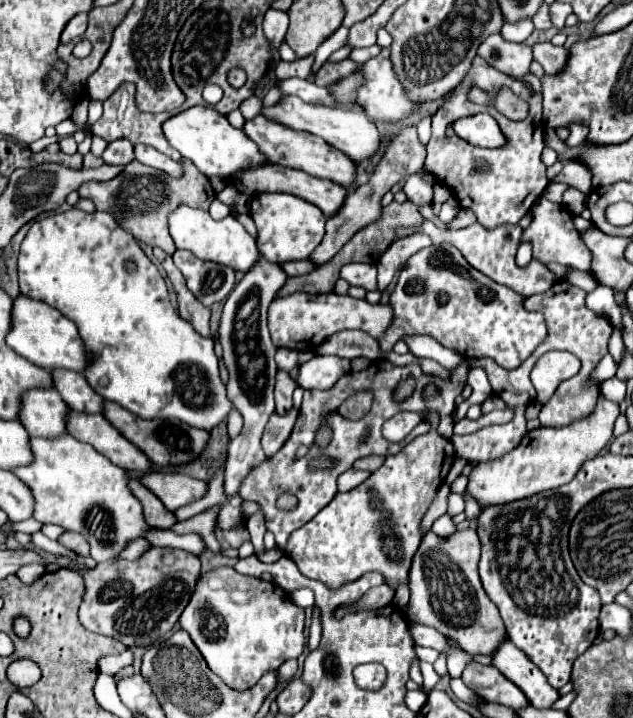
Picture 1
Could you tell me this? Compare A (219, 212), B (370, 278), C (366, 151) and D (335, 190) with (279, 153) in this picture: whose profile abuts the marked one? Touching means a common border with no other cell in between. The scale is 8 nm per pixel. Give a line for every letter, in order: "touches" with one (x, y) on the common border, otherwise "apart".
A: apart
B: apart
C: touches (312, 134)
D: touches (308, 173)

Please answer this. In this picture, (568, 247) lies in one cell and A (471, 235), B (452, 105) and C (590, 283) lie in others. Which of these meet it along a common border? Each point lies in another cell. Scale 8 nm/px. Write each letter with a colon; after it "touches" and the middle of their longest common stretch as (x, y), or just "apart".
A: touches (539, 260)
B: touches (536, 203)
C: touches (579, 267)

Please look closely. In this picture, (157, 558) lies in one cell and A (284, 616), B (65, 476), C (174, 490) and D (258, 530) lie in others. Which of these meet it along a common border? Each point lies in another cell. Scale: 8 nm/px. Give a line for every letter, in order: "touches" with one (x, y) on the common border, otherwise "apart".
A: touches (190, 598)
B: touches (108, 561)
C: apart
D: apart

